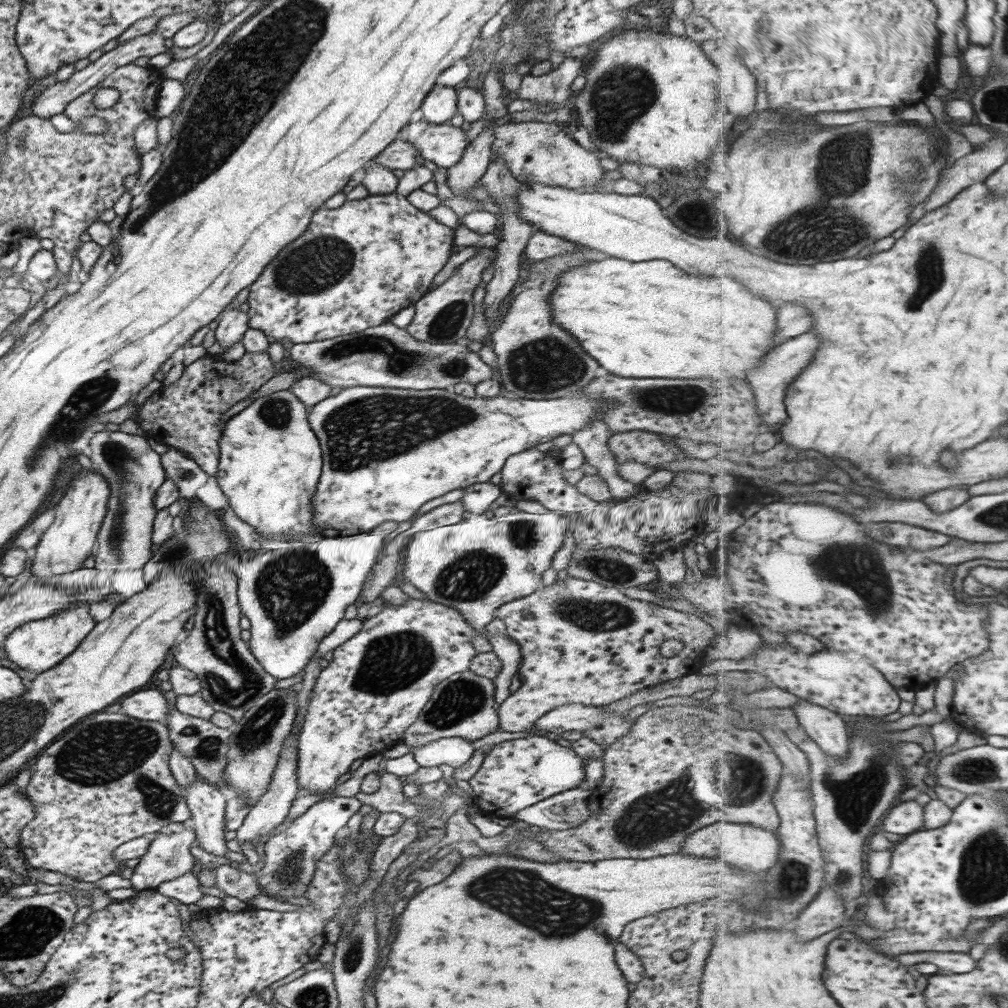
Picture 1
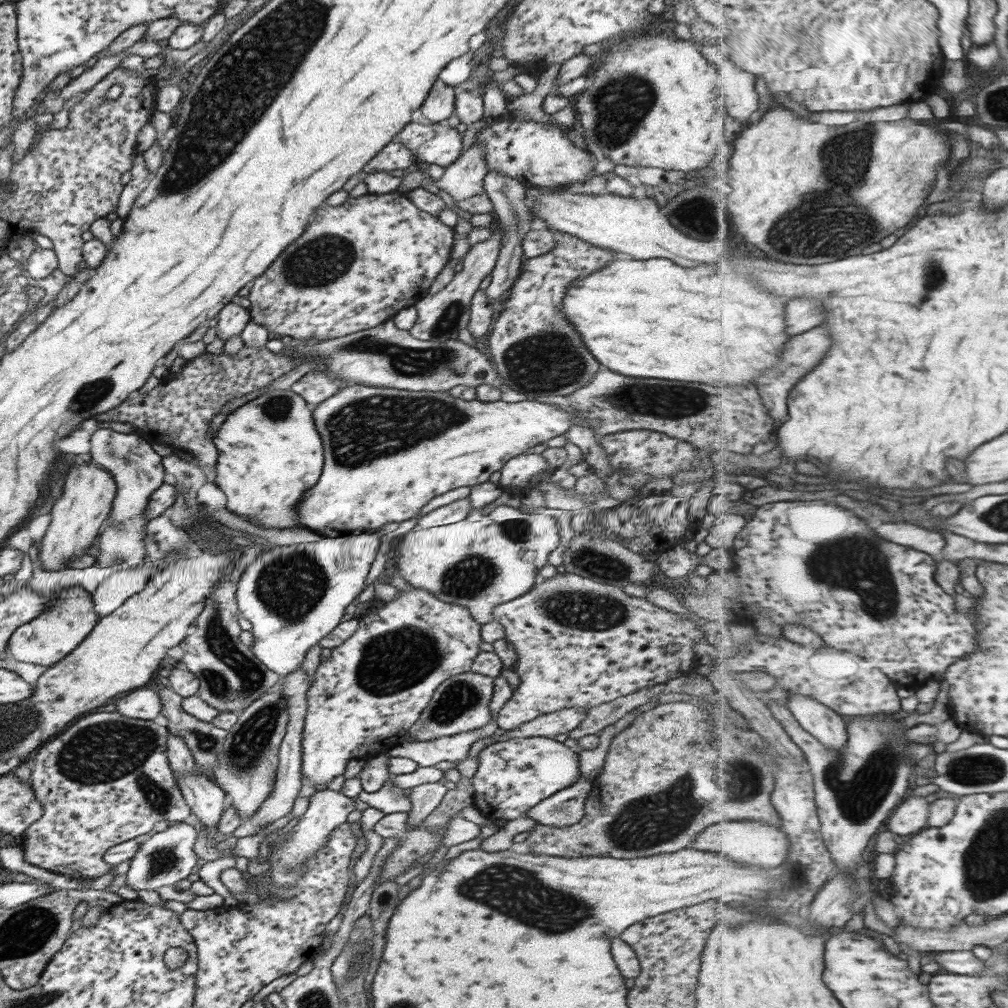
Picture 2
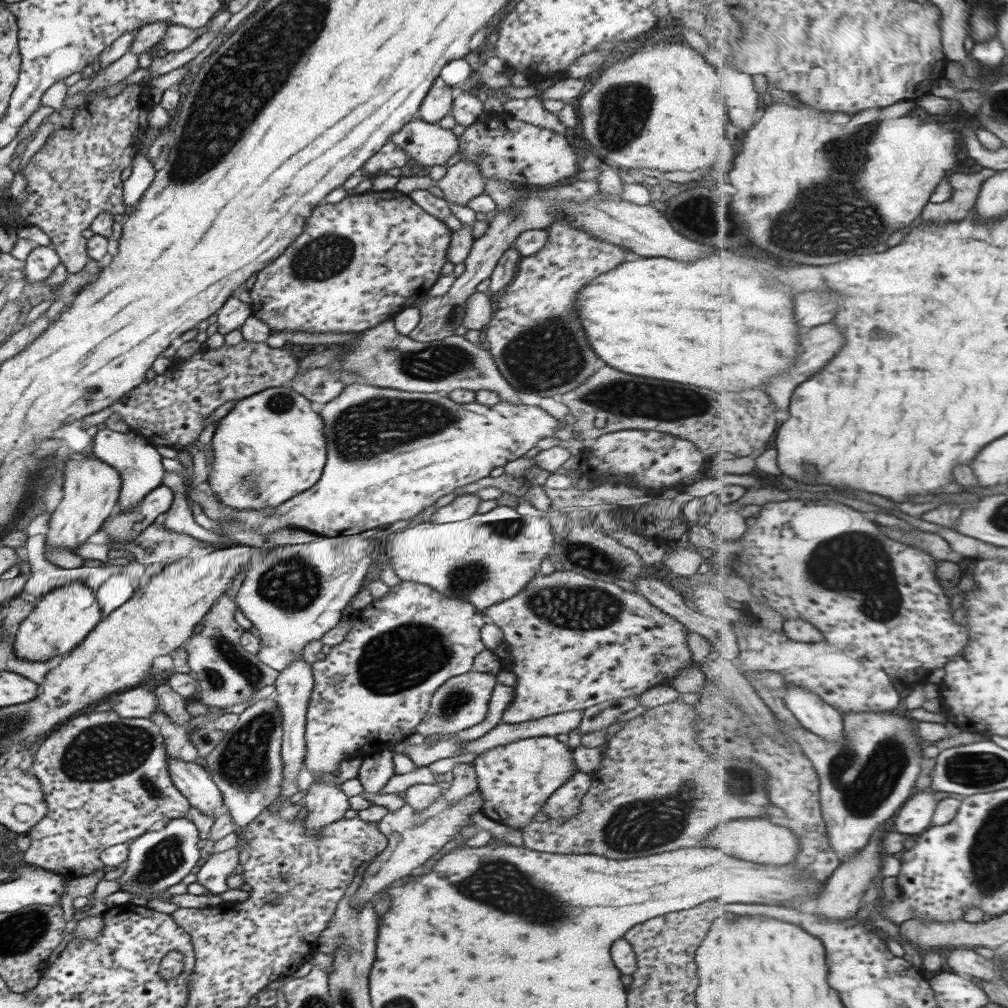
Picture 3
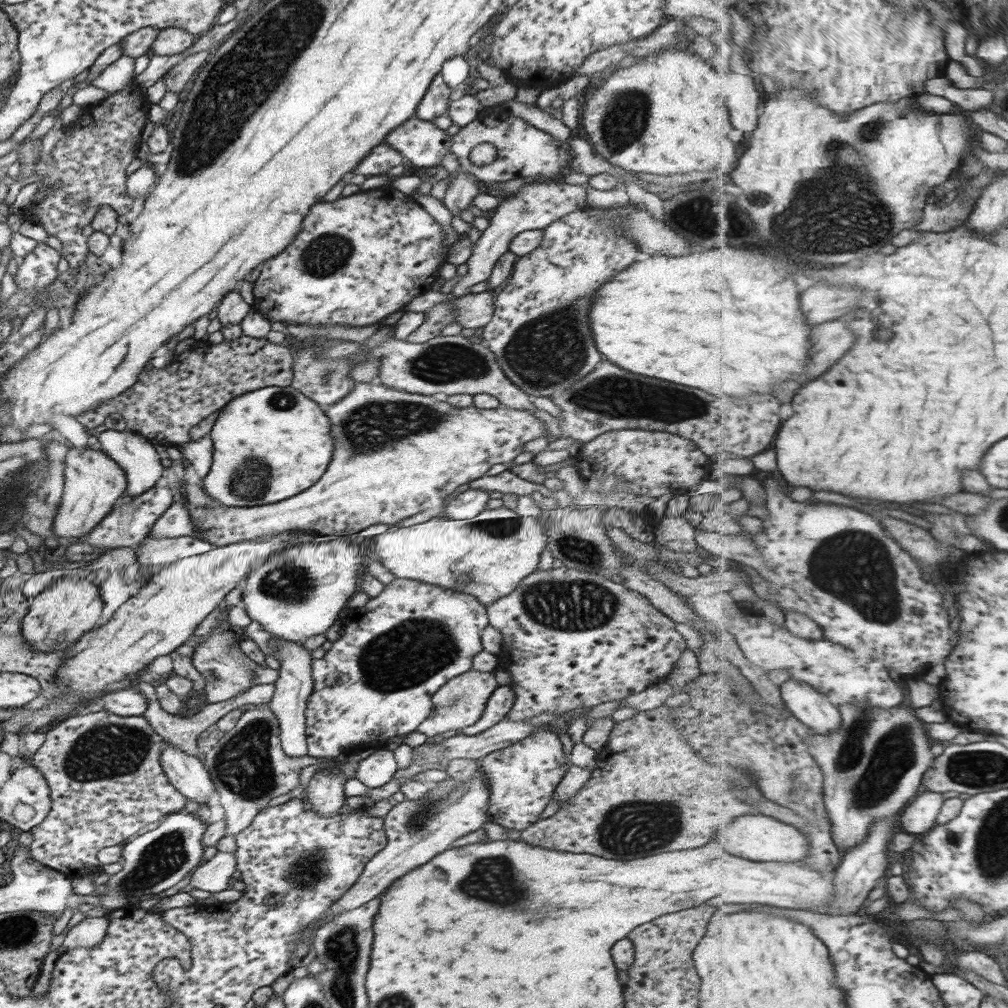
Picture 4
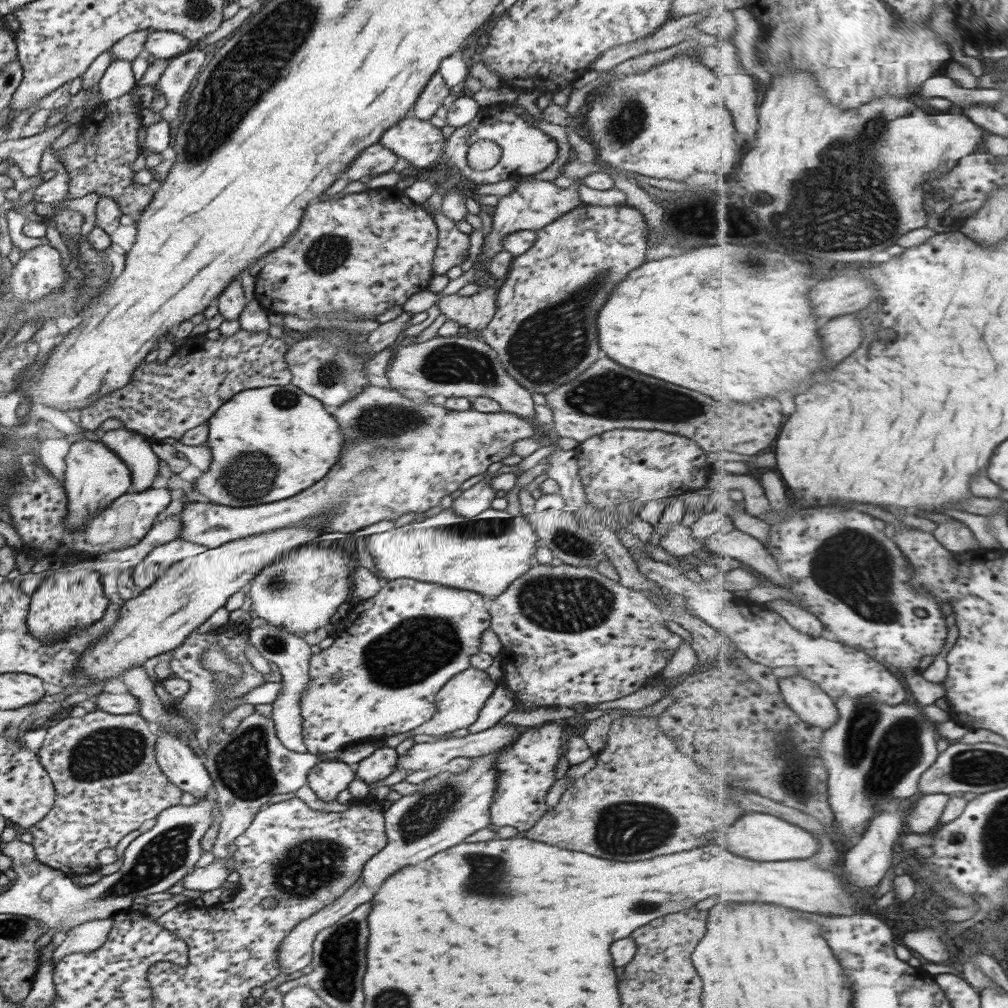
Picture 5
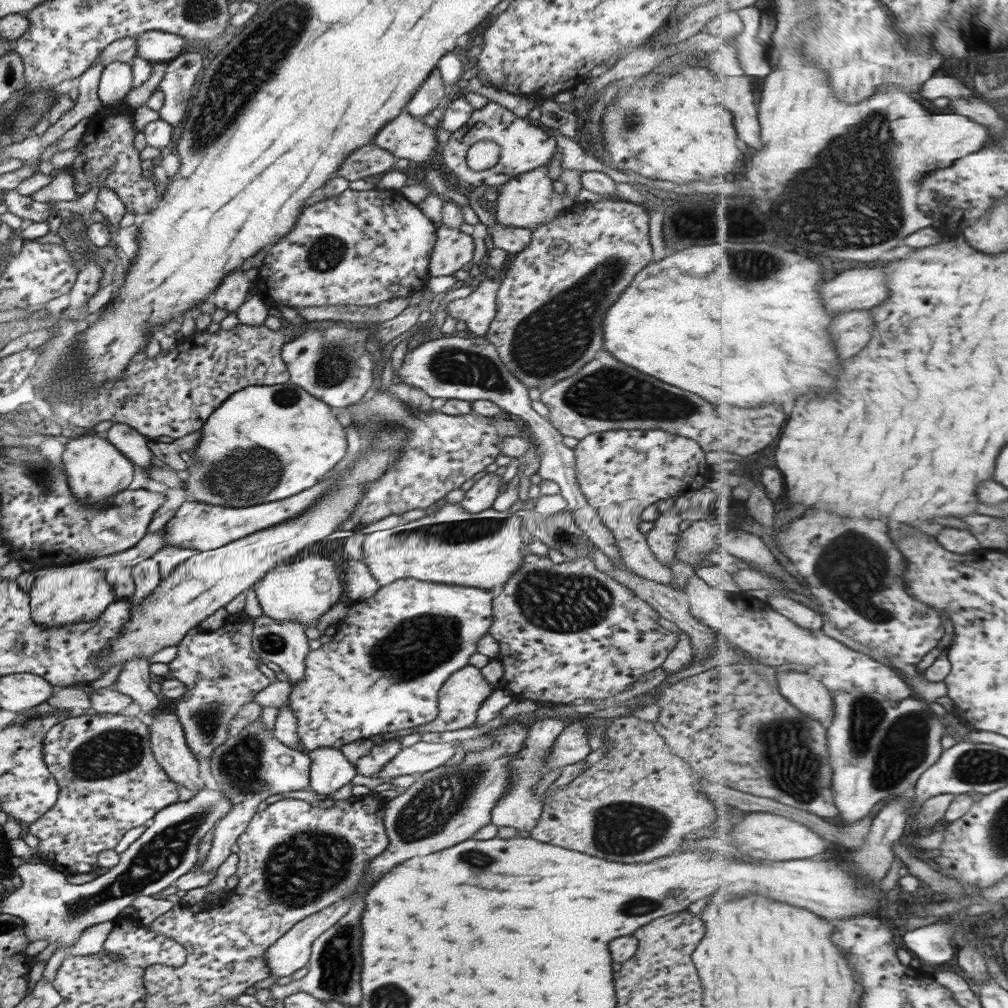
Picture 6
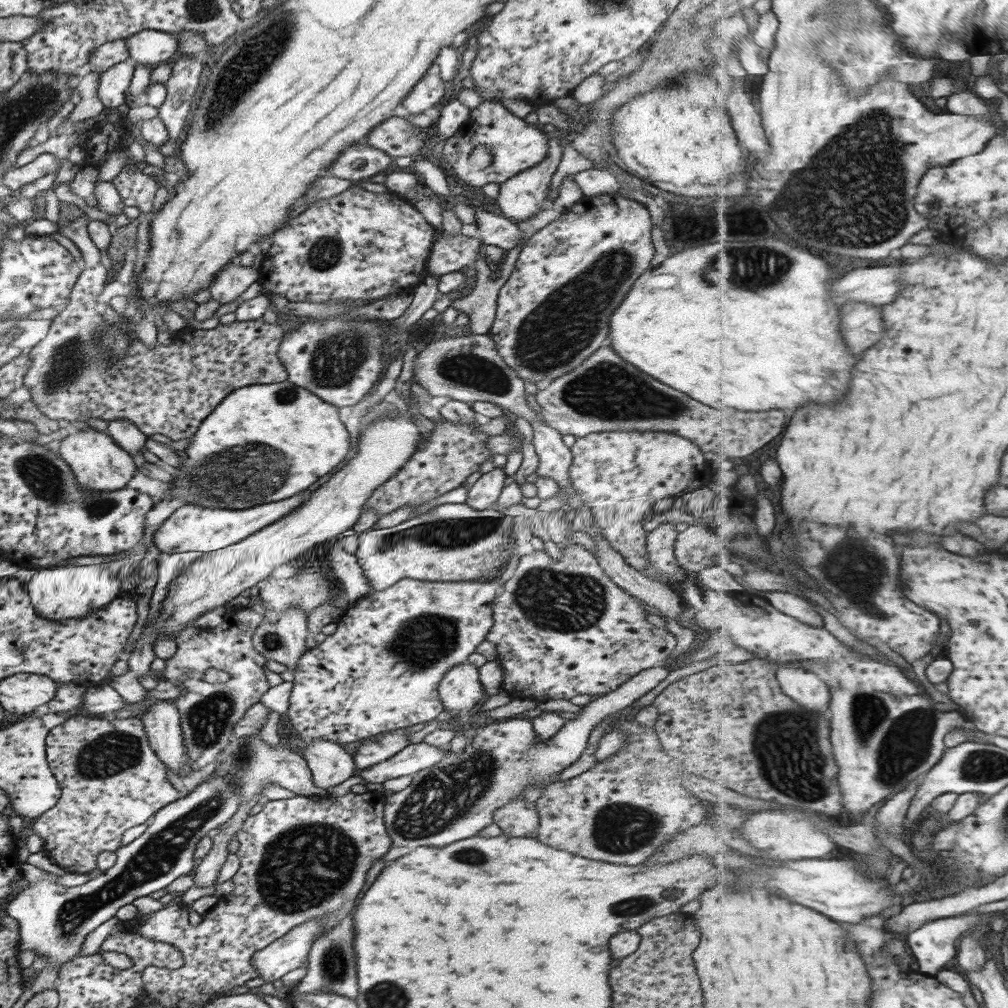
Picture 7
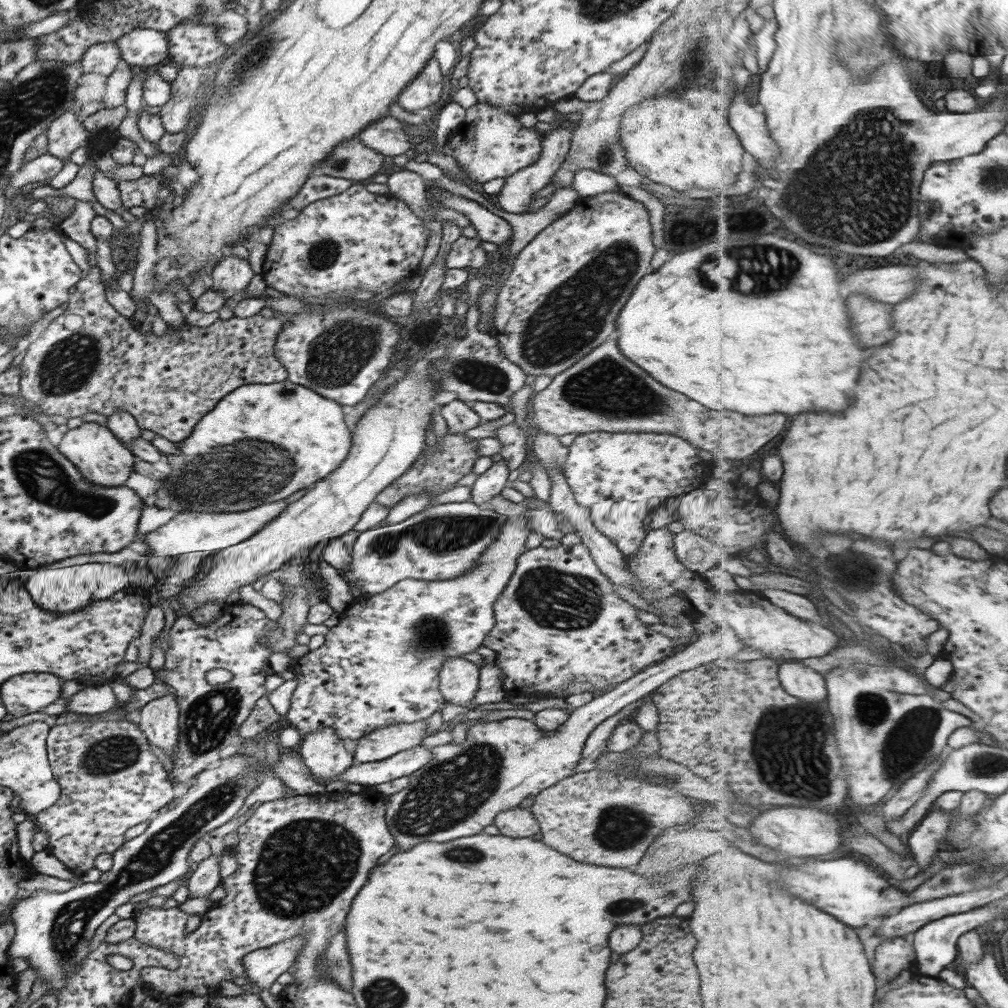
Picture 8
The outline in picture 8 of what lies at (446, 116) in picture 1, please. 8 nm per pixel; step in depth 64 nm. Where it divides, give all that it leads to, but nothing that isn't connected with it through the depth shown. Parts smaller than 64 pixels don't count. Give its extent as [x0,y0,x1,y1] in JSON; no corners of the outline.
[395,58,446,112]

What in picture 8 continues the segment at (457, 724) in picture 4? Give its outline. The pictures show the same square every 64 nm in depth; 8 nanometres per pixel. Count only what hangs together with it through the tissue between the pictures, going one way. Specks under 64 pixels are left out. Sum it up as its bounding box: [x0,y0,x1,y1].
[438,658,478,706]

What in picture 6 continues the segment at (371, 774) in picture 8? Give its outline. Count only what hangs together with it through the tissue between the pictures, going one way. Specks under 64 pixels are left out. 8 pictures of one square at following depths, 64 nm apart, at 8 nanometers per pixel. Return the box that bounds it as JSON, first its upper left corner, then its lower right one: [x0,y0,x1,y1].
[376,742,455,778]

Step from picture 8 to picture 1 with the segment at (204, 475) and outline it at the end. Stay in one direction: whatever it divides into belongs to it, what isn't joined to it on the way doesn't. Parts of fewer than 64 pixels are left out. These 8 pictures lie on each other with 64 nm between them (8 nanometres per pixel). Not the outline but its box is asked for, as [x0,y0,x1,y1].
[215,390,325,539]

